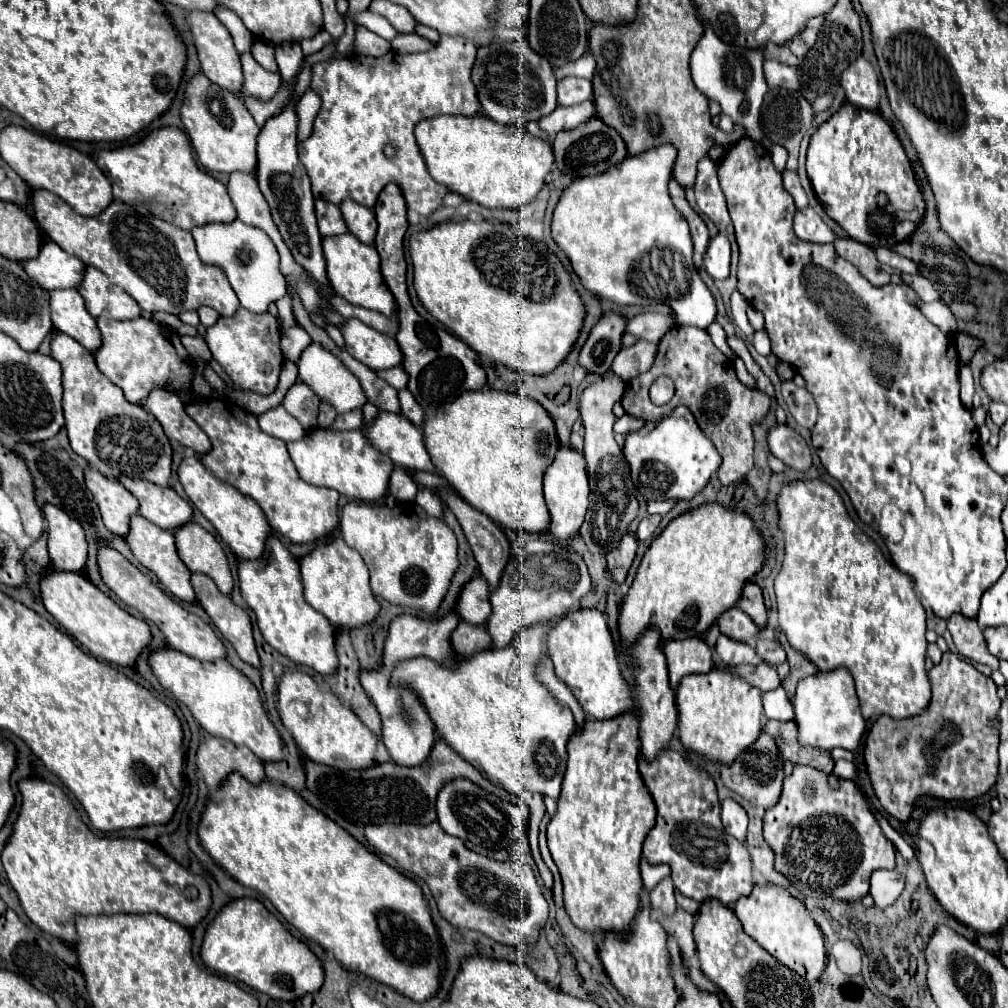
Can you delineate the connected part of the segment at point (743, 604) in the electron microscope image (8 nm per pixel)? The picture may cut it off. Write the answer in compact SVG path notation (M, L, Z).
M748 582L744 586L744 592L742 592L738 606L756 622L758 628L766 626L768 616L766 616L766 606L764 606L764 596L762 596L762 590L760 590L758 584Z

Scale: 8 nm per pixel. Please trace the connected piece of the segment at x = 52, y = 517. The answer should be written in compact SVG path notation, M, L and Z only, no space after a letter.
M44 508L48 524L48 552L56 570L82 572L88 558L88 542L84 530L60 508Z

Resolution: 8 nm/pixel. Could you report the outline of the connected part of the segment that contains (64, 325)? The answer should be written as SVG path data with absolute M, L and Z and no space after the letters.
M66 288L50 292L50 308L52 322L58 332L72 336L90 352L96 352L102 346L102 336L96 318L88 314L84 298L78 290Z

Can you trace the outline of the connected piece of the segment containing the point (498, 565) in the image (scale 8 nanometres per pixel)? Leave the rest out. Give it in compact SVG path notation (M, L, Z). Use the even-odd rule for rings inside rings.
M440 492L440 496L446 500L450 510L456 514L456 518L458 518L458 522L460 522L460 526L462 526L466 538L468 538L468 544L470 544L470 548L474 552L474 558L478 562L478 568L480 568L482 576L488 580L490 588L496 588L498 580L502 576L502 570L504 570L504 566L506 566L506 562L510 558L510 544L506 540L504 530L500 526L496 526L486 514L482 514L480 510L476 510L468 502L464 502L460 496L456 496L452 492Z

